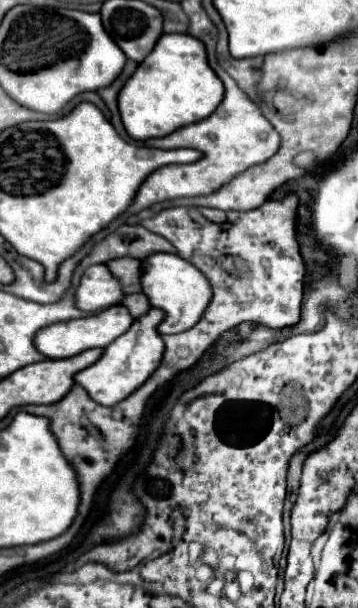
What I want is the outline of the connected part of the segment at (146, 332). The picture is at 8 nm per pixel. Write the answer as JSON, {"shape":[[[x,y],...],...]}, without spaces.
{"shape":[[[156,307],[148,311],[144,317],[136,319],[128,333],[124,333],[114,343],[110,343],[110,347],[104,349],[104,355],[100,357],[98,363],[94,363],[94,367],[88,367],[74,377],[76,383],[82,385],[88,391],[88,395],[104,407],[114,407],[116,403],[132,395],[132,391],[138,391],[140,385],[144,385],[156,373],[156,367],[162,363],[164,341],[158,333],[158,325],[162,321],[164,311]]]}

